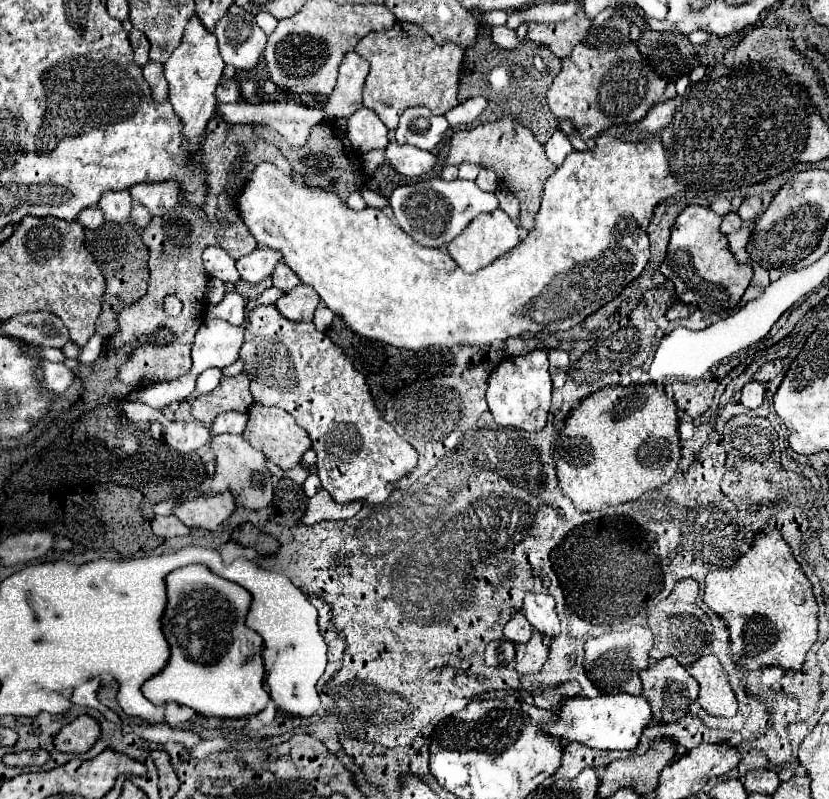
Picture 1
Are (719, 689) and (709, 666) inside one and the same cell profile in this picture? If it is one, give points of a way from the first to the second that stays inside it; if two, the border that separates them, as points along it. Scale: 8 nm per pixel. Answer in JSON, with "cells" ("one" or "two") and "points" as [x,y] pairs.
{"cells":"one","points":[[713,678]]}

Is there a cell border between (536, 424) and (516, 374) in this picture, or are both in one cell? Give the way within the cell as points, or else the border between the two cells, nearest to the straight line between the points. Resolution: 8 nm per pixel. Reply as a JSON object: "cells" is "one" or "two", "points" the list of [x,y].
{"cells":"one","points":[[523,414]]}

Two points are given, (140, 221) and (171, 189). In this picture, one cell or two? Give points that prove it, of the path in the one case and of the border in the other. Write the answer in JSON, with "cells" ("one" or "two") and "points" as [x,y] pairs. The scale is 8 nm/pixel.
{"cells":"two","points":[[132,200],[140,201],[148,209],[148,212],[152,216]]}

